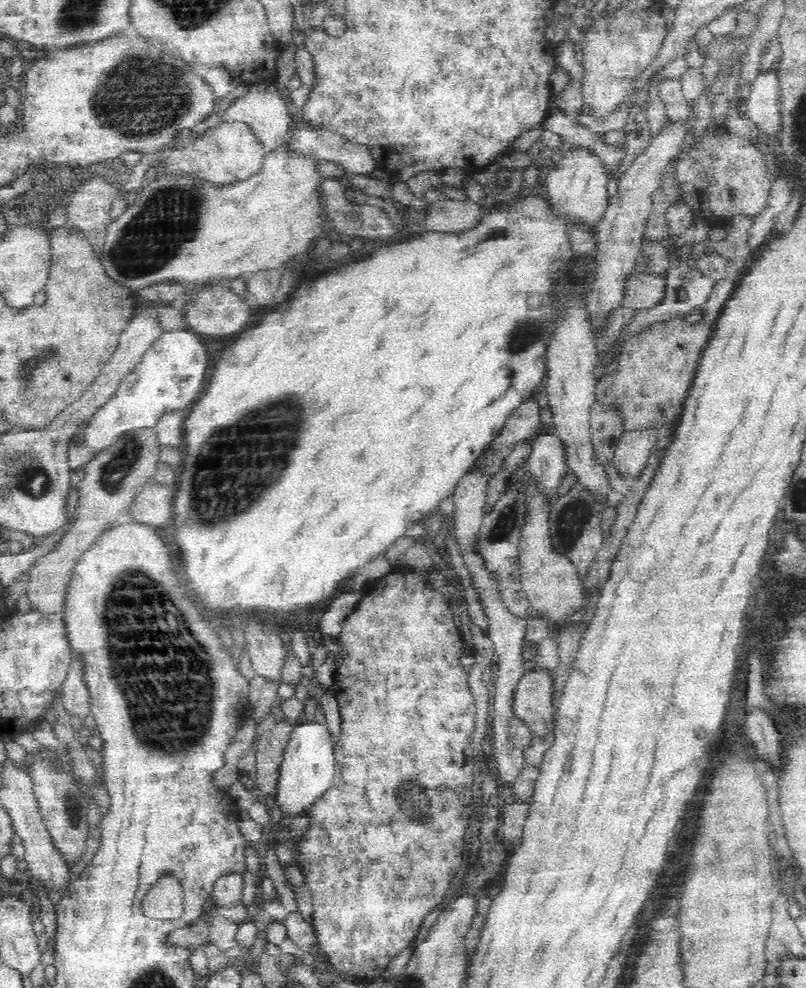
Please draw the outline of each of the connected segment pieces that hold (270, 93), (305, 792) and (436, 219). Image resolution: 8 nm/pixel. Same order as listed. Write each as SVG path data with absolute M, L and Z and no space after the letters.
M275 81L249 85L249 92L243 97L236 98L232 106L226 110L224 120L242 121L248 124L252 132L258 137L266 152L283 145L287 132L292 130L292 108L287 98L279 95Z
M300 720L290 733L277 784L276 802L288 816L306 815L307 808L330 788L335 775L335 742L327 724Z
M444 200L426 208L424 230L434 232L464 232L481 220L483 208L470 200Z

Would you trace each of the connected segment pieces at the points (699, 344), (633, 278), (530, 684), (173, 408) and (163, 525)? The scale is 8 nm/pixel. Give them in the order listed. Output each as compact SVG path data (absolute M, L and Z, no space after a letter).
M684 317L658 321L642 328L640 332L622 344L618 358L618 369L597 381L596 400L600 403L614 403L622 409L624 431L646 427L659 429L662 426L672 429L675 425L674 420L681 413L701 352L704 350L704 346L708 344L712 331L712 325L698 321L690 323Z
M634 270L626 282L623 306L634 310L648 310L658 306L666 296L666 279L664 275L652 272L643 274Z
M536 669L524 671L514 688L512 711L530 727L534 736L552 733L555 718L552 682L552 674Z
M180 329L163 332L142 355L134 370L118 385L113 397L101 406L80 434L80 444L69 447L67 463L71 471L86 466L102 449L113 445L124 433L155 428L165 415L172 412L186 414L200 396L208 372L208 348L202 336L194 331Z
M150 479L135 496L130 514L136 522L163 532L170 527L173 520L175 494L175 487L167 487Z

